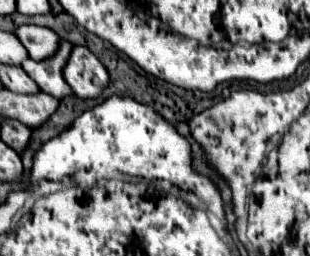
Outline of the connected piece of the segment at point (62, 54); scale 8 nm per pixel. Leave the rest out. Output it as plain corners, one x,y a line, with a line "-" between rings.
62,40
62,48
58,50
58,54
56,54
54,58
48,58
48,62
26,60
26,62
22,64
22,68
38,82
38,86
40,86
44,92
48,92
48,94
52,94
54,98
62,100
62,98
66,98
66,96
72,94
72,88
68,86
68,82
64,80
64,74
62,74
64,66
66,66
66,62
68,62
68,58
70,58
72,48
74,48
74,44

